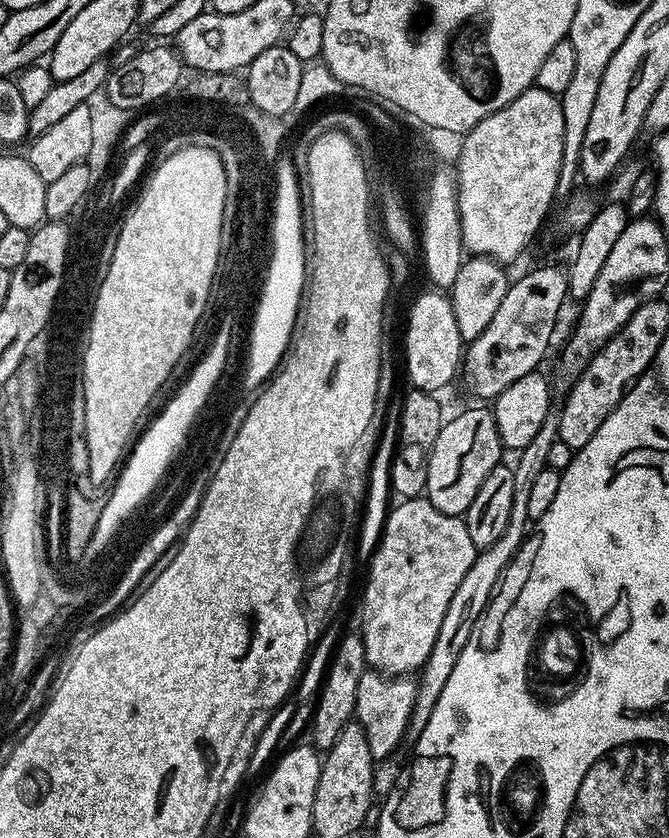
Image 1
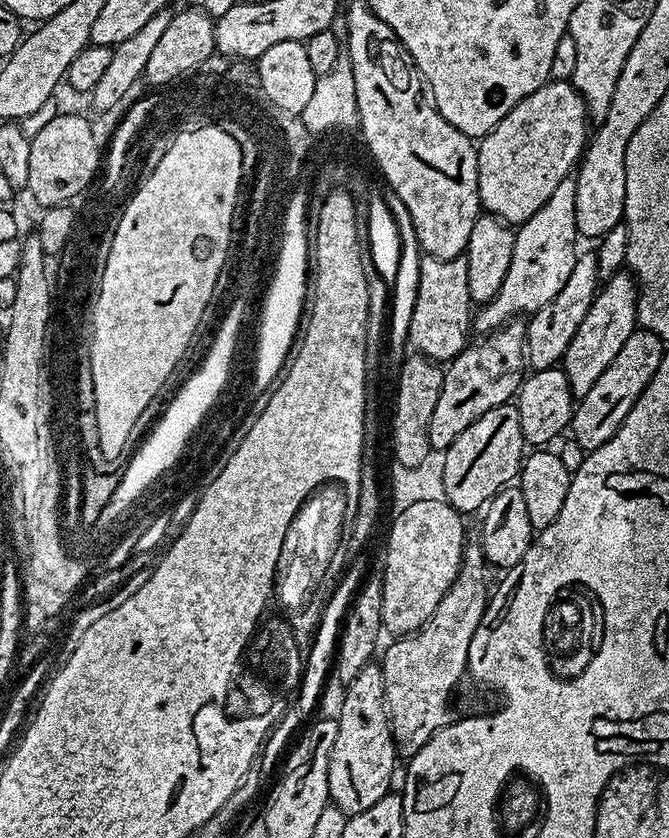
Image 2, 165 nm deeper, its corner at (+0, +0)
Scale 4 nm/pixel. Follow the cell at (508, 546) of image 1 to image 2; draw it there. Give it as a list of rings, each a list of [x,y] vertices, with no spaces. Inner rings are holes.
[[[621,270],[605,279],[601,288],[597,291],[590,310],[578,326],[577,333],[570,340],[566,348],[566,354],[560,363],[560,367],[567,374],[567,382],[571,387],[575,399],[581,400],[590,392],[600,374],[610,362],[614,360],[619,350],[626,344],[630,334],[637,328],[637,302],[639,300],[639,287],[631,273]]]

